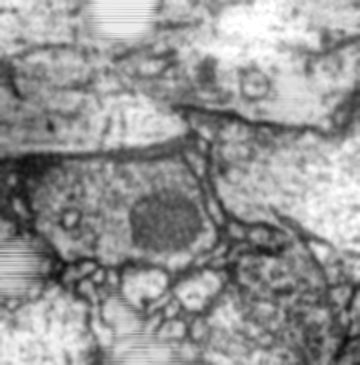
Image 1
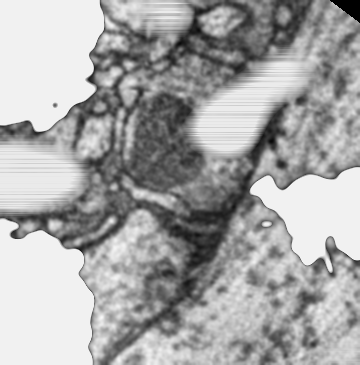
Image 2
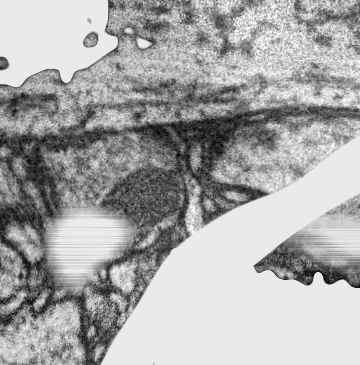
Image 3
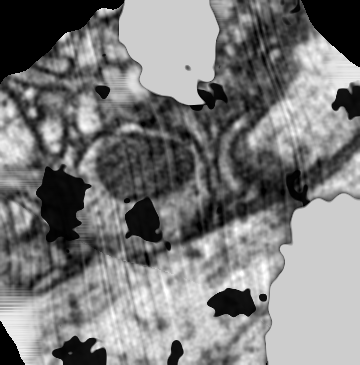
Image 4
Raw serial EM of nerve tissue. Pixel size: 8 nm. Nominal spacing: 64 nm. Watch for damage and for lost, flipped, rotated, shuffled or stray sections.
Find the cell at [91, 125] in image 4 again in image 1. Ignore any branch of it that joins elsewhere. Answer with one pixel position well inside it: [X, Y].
[141, 286]

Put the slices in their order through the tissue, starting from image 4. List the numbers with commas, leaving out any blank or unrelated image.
4, 3, 2, 1

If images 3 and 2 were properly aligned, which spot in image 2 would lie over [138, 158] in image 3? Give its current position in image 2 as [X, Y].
[209, 173]

